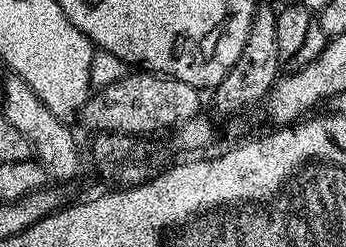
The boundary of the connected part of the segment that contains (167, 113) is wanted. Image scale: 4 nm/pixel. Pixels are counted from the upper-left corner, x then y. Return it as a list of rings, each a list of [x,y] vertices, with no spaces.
[[[133,70],[121,80],[111,82],[105,88],[96,89],[90,95],[89,101],[81,107],[79,119],[87,127],[93,128],[94,133],[120,132],[134,138],[145,138],[148,132],[161,132],[164,128],[176,129],[178,124],[187,122],[193,116],[198,115],[202,111],[201,96],[202,93],[195,86],[191,86],[187,82],[179,82],[179,78],[162,76],[156,72]]]

